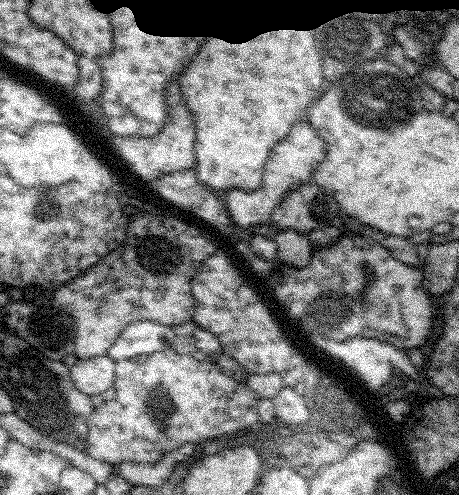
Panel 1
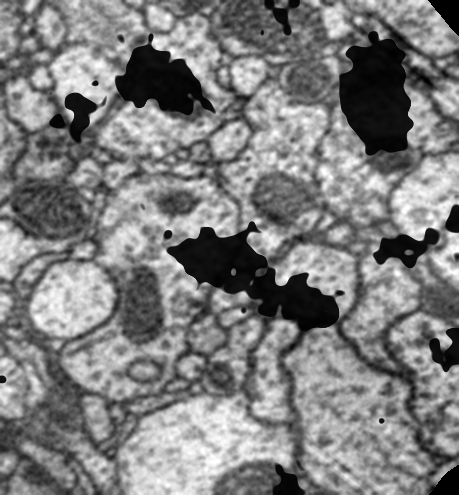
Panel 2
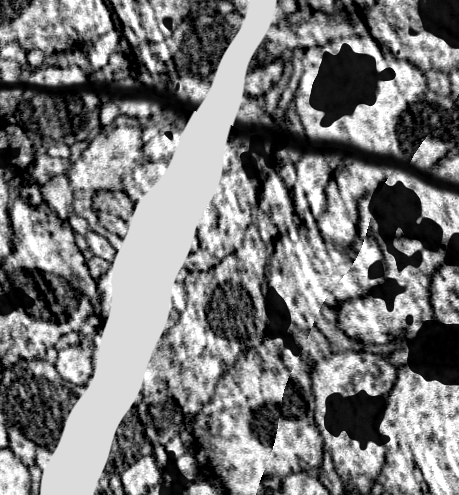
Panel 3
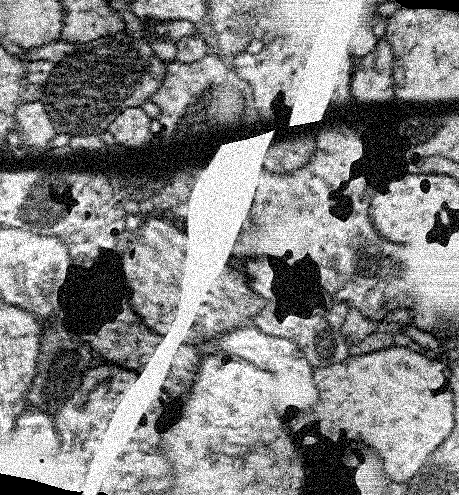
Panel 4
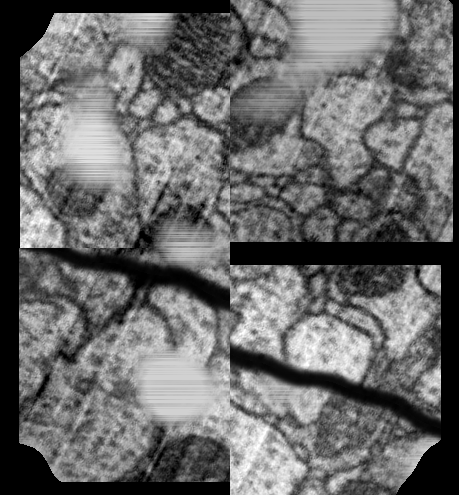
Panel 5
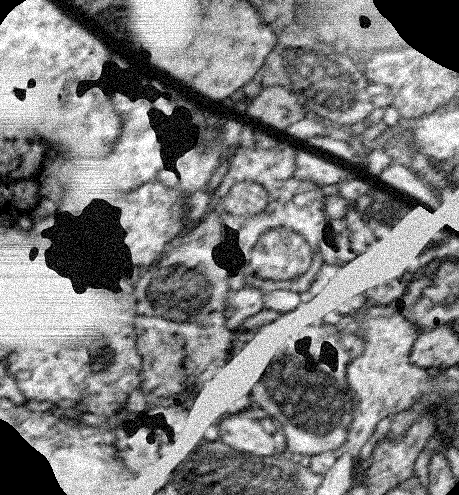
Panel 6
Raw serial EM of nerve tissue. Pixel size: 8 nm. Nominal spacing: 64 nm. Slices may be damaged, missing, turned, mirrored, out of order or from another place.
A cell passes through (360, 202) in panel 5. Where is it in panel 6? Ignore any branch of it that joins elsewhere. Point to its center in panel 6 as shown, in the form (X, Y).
(384, 291)

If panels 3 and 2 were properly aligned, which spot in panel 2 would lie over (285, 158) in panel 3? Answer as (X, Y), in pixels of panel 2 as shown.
(207, 330)

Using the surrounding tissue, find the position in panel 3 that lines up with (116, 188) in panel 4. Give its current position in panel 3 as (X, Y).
(249, 342)

